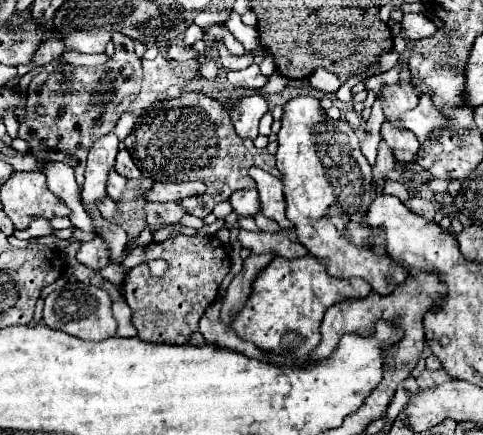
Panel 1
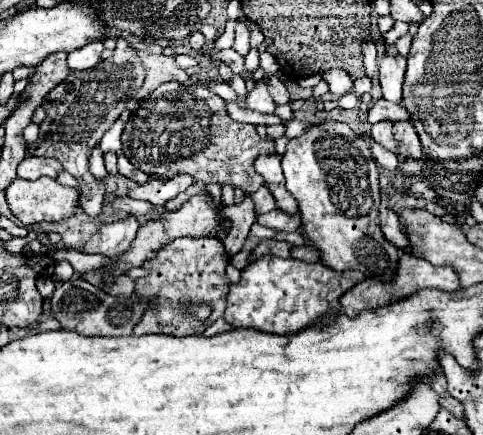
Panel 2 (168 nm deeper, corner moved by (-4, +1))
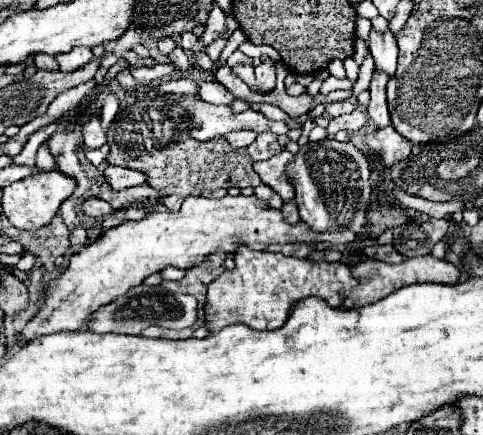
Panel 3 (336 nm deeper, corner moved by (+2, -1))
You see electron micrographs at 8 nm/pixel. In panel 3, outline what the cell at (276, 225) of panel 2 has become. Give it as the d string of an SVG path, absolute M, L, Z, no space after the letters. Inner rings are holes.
M290 200L290 202L286 202L286 204L282 206L282 214L284 214L286 222L290 222L290 224L296 224L296 222L300 220L300 216L298 216L298 206L296 206L296 200Z

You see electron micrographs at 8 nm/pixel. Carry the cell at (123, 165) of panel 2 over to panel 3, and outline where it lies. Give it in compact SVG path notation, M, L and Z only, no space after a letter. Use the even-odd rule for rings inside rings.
M106 166L104 178L112 186L112 190L124 190L124 188L140 186L146 182L146 176L142 172L130 170L130 168L118 168L118 166Z

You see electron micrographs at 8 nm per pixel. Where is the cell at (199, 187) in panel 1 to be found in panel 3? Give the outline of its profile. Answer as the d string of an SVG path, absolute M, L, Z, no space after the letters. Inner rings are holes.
M148 184L142 186L134 186L134 188L126 188L126 190L106 190L96 194L96 198L106 200L114 210L124 208L124 206L132 206L132 204L140 204L140 206L152 206L158 202L158 192L152 190Z

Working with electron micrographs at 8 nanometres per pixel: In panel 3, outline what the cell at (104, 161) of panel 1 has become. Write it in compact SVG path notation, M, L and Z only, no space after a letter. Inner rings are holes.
M108 92L108 94L104 96L104 100L102 100L102 128L104 128L104 130L108 130L110 122L114 120L114 116L116 116L116 112L118 112L118 106L120 106L118 96L116 96L114 92Z

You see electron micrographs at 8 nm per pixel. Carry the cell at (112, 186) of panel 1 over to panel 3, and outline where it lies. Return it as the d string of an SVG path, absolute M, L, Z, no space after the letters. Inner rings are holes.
M104 144L104 146L100 146L100 148L94 148L94 150L86 150L84 154L86 154L86 158L94 164L94 166L100 166L100 164L104 164L104 160L106 160L106 154L110 152L110 148Z

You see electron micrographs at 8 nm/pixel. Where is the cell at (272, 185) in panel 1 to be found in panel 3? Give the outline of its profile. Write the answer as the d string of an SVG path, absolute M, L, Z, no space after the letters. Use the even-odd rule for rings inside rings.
M282 150L280 154L262 160L262 162L254 162L254 170L260 176L260 180L264 184L268 184L270 188L274 188L284 202L294 198L294 186L290 184L290 178L286 174L286 166L294 160L294 154L290 154L288 150Z

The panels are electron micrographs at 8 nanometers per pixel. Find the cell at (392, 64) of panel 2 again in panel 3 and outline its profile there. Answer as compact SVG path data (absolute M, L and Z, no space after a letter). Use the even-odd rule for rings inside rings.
M370 30L368 48L370 48L370 54L372 54L376 66L378 66L380 70L384 70L388 76L394 76L396 58L398 58L396 36L394 36L390 30L386 30L386 32Z

